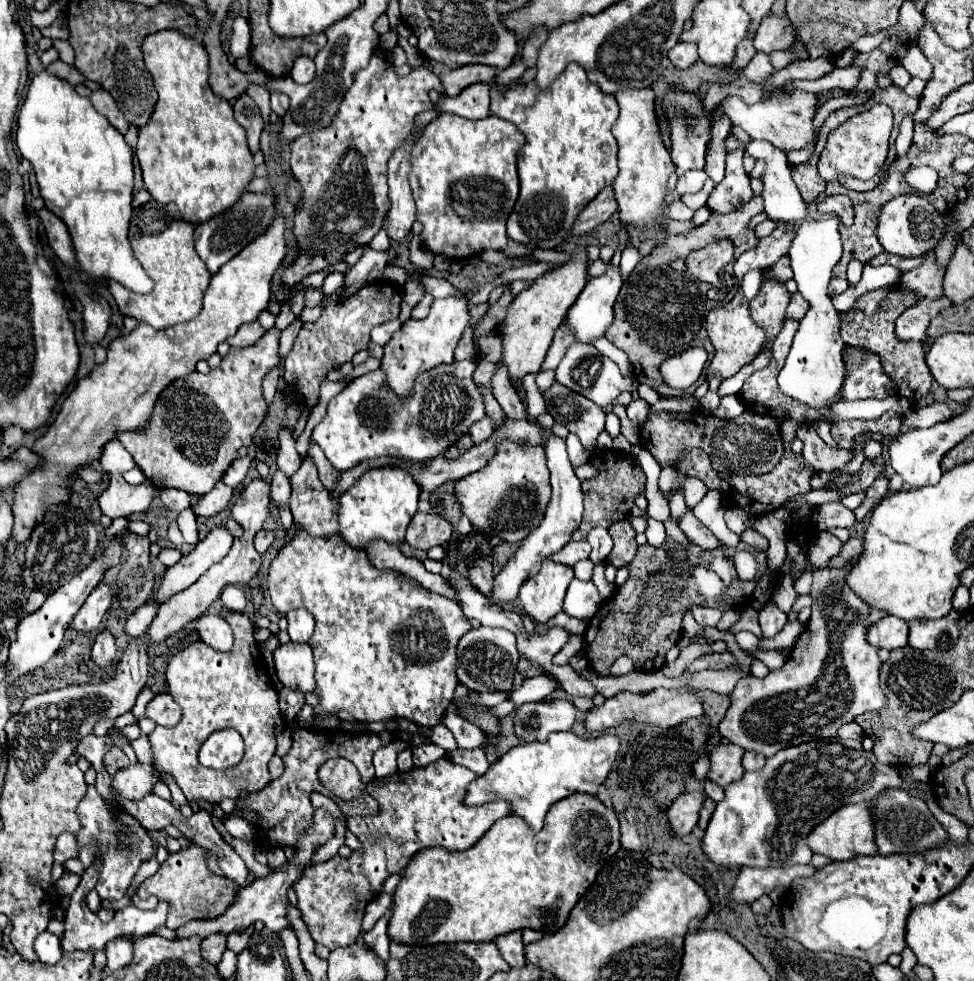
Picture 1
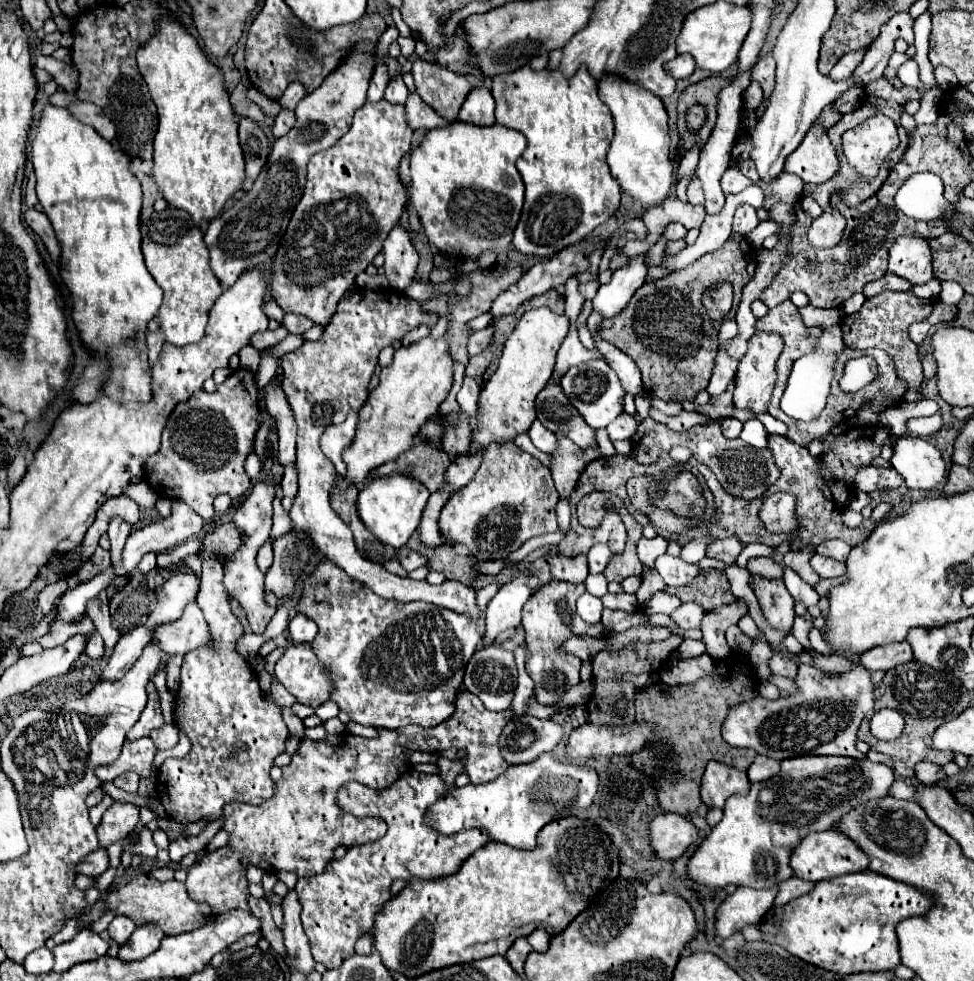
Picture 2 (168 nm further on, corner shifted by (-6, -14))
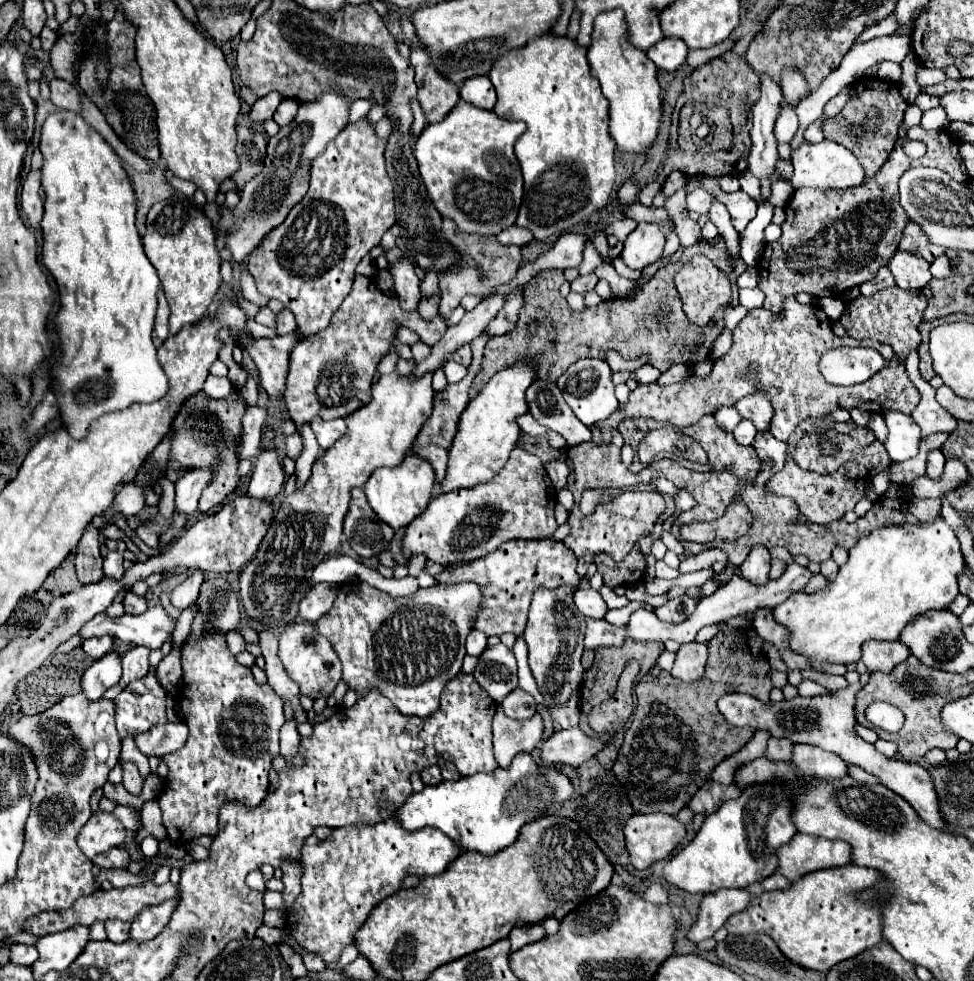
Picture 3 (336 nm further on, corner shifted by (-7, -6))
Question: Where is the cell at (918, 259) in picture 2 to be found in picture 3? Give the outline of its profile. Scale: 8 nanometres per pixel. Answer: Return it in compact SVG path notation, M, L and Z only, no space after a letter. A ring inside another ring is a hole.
M896 252L892 260L888 262L888 268L896 280L896 284L902 290L912 290L912 288L924 288L930 280L930 264L922 260L920 256L914 254L902 254Z

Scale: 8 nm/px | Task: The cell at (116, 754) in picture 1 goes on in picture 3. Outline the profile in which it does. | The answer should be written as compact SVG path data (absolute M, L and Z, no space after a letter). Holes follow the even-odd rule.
M124 762L122 768L124 768L124 782L122 782L124 788L126 788L130 794L140 796L140 792L142 792L142 784L144 784L144 778L138 774L136 764L132 764L132 762Z

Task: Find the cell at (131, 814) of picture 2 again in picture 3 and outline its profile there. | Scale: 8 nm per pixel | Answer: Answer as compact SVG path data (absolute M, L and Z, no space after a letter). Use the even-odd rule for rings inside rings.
M96 812L80 828L76 836L76 844L82 850L82 854L92 860L96 854L102 854L114 846L120 846L124 838L126 838L126 830L112 814Z

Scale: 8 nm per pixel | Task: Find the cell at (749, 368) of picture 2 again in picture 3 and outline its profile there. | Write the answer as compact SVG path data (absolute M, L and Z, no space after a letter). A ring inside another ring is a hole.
M756 390L748 398L738 400L734 408L740 412L742 420L750 420L758 432L768 432L774 410L772 410L772 404L768 402L768 398L762 390Z

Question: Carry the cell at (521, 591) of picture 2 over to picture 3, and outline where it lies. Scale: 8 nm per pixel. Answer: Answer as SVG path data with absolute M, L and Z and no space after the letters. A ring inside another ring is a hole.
M472 630L466 638L466 652L470 656L480 656L484 652L484 648L486 648L486 636L480 634L478 630Z

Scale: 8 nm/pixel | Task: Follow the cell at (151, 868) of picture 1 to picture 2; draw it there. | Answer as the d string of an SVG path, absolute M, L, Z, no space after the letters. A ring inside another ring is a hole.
M123 914L117 916L117 918L109 924L109 928L107 928L109 936L111 936L119 946L129 940L129 936L131 936L133 930L135 930L135 920L131 920L129 916L123 916Z

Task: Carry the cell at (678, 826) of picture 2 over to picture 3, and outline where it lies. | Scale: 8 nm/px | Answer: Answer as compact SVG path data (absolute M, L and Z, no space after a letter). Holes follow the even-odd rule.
M634 814L624 824L626 850L636 870L664 860L684 840L686 828L670 814Z

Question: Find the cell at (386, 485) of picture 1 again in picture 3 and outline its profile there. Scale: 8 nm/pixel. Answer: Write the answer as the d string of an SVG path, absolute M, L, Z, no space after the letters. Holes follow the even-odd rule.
M408 454L404 458L404 462L396 468L378 468L372 472L372 476L368 478L364 492L368 496L368 502L372 506L372 510L394 530L398 528L406 528L414 518L418 518L424 508L428 506L430 498L432 498L432 486L436 482L436 474L434 468L428 460L416 456L416 454Z

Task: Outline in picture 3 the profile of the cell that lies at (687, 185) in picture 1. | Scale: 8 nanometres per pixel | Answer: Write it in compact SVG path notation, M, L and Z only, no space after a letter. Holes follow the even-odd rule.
M702 188L694 190L694 192L688 196L688 210L690 210L690 212L708 214L710 204L712 204L712 196L710 196L708 192L704 192Z

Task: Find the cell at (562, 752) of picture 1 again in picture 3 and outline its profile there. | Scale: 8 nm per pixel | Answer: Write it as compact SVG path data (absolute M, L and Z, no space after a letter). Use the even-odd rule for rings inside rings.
M520 754L512 760L508 770L494 770L492 774L466 776L456 782L440 782L426 786L422 792L412 792L406 802L394 810L392 818L404 830L420 830L424 826L438 828L462 850L480 854L496 854L510 846L520 828L544 816L552 806L568 800L574 788L570 780L552 766L536 764L530 754Z

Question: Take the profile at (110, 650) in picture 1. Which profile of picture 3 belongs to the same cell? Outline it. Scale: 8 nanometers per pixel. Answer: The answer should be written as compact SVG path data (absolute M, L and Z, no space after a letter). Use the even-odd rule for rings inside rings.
M92 524L86 526L82 540L76 548L76 574L80 584L94 584L104 578L102 556L98 546L98 528Z

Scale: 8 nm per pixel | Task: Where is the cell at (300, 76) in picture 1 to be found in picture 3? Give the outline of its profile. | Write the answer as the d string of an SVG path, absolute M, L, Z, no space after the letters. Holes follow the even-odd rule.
M270 92L262 98L258 98L256 104L250 108L250 120L256 122L256 124L264 124L266 120L272 118L272 114L278 108L280 102L282 102L282 96L276 94L276 92Z

